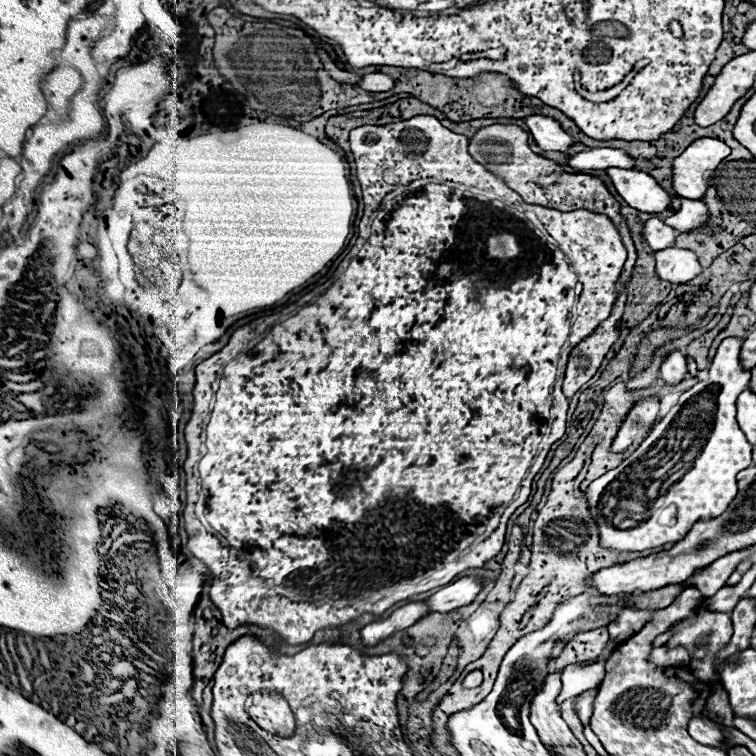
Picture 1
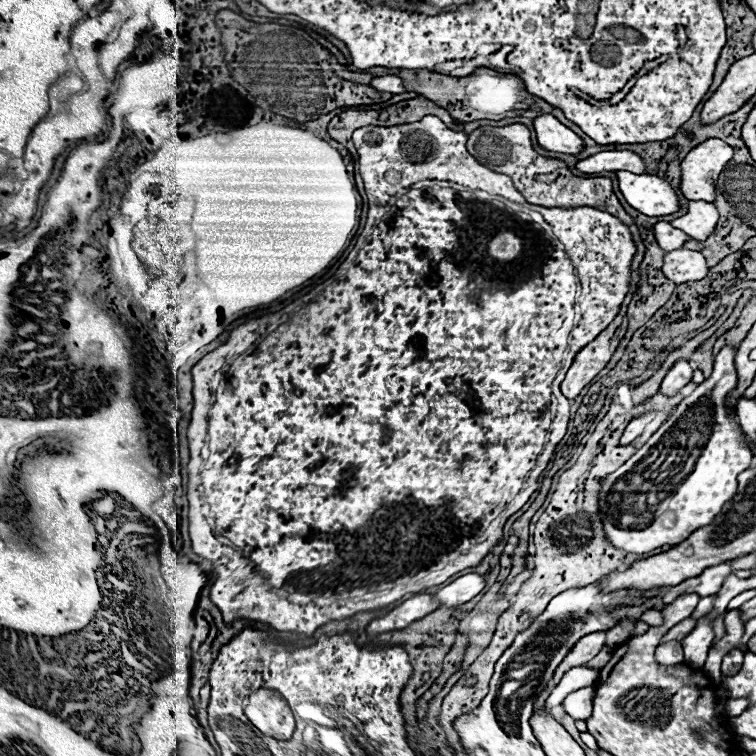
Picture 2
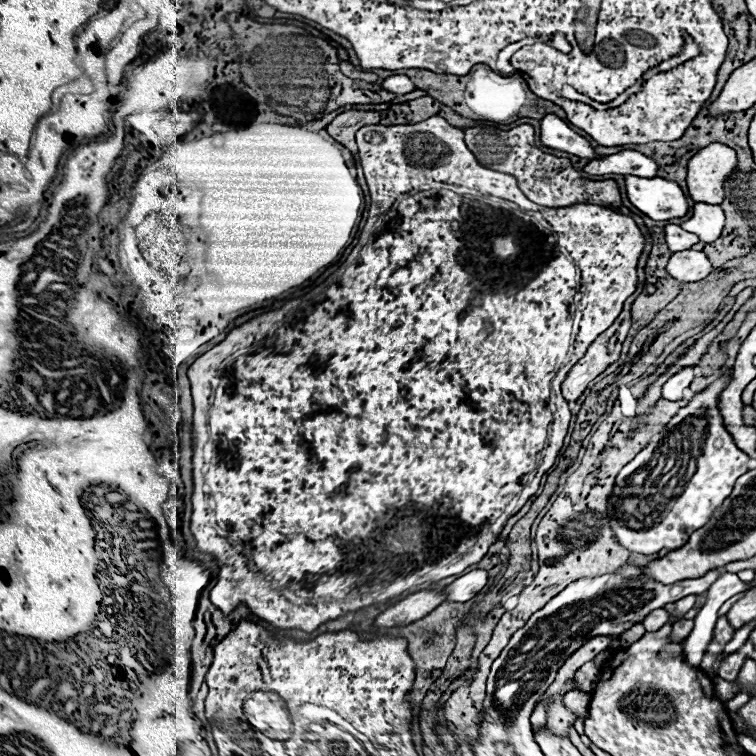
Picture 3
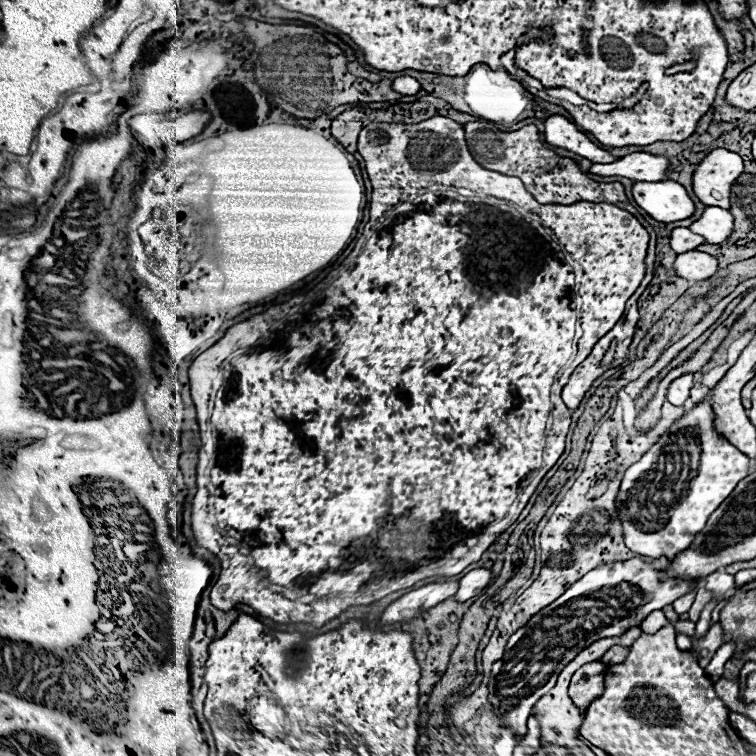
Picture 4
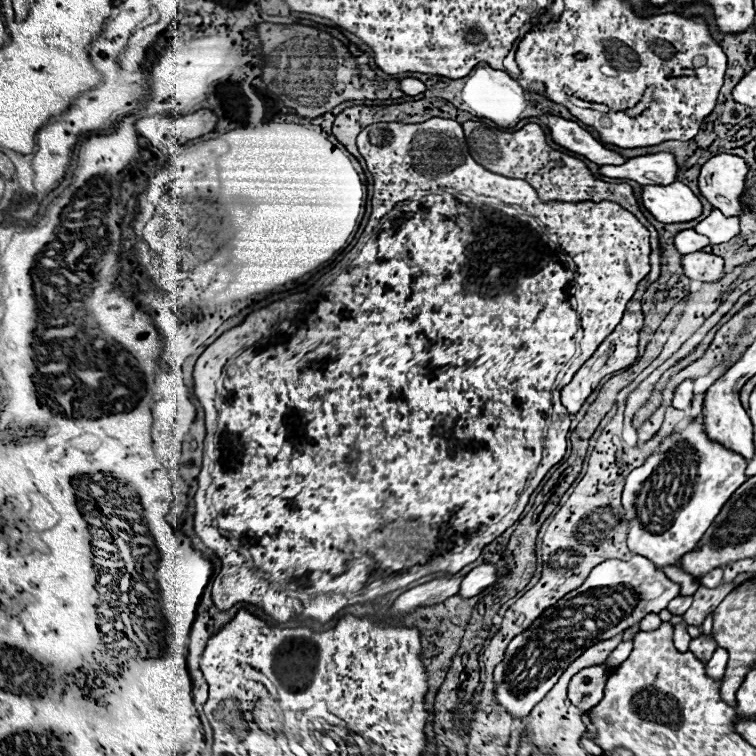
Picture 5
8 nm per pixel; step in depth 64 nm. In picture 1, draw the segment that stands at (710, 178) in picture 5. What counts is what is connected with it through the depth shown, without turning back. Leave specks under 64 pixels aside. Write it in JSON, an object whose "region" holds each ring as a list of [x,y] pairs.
{"region":[[[694,140],[680,156],[672,160],[672,188],[676,194],[700,200],[706,194],[706,186],[714,170],[728,154],[730,148],[722,140]]]}

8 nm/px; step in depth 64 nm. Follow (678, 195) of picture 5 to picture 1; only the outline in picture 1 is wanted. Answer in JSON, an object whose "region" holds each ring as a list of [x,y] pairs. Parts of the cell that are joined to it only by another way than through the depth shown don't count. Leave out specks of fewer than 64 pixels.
{"region":[[[608,168],[606,174],[628,206],[640,212],[662,212],[668,208],[668,192],[650,174],[626,168]]]}

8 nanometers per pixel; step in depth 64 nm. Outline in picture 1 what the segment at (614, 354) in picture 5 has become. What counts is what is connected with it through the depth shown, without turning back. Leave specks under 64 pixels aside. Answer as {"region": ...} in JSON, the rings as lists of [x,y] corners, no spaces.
{"region":[[[618,292],[618,298],[612,306],[610,316],[604,322],[600,322],[600,326],[570,352],[568,366],[566,366],[566,378],[562,384],[562,390],[568,398],[572,398],[574,392],[596,374],[606,352],[616,342],[618,322],[622,318],[624,304],[626,304],[626,296]]]}

